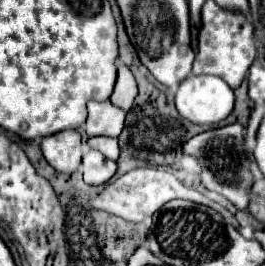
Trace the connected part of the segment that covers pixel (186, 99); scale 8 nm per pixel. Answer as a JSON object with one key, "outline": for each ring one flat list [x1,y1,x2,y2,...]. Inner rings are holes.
{"outline":[[191,75,175,93,177,111,197,125,217,125,233,111,233,89,215,75]]}

